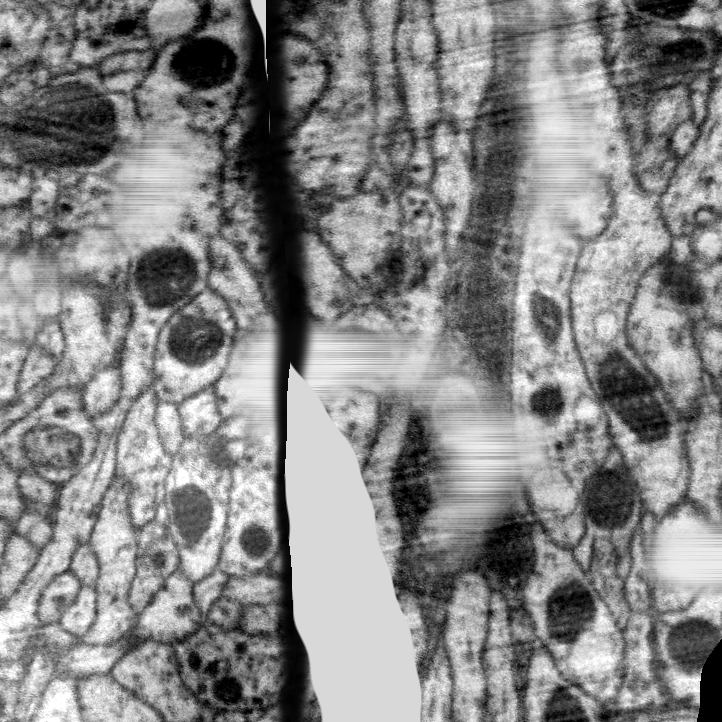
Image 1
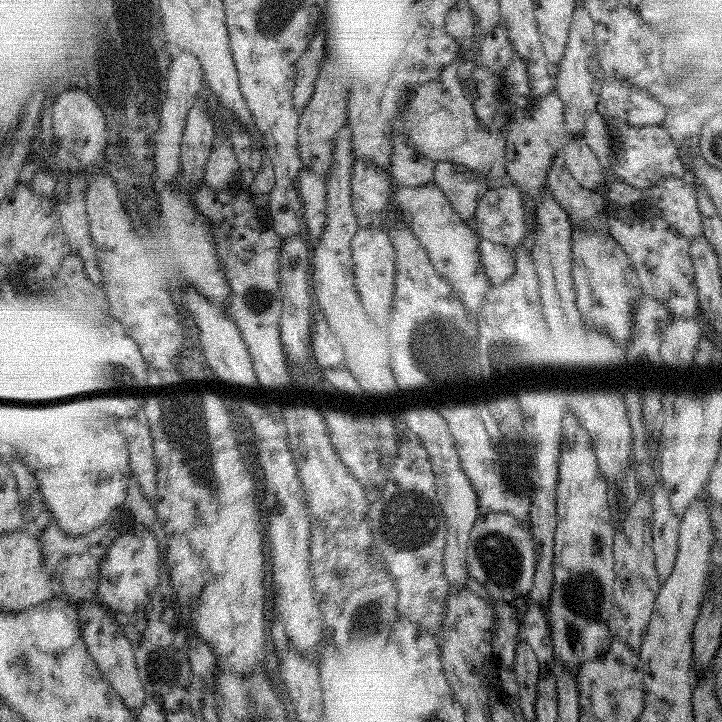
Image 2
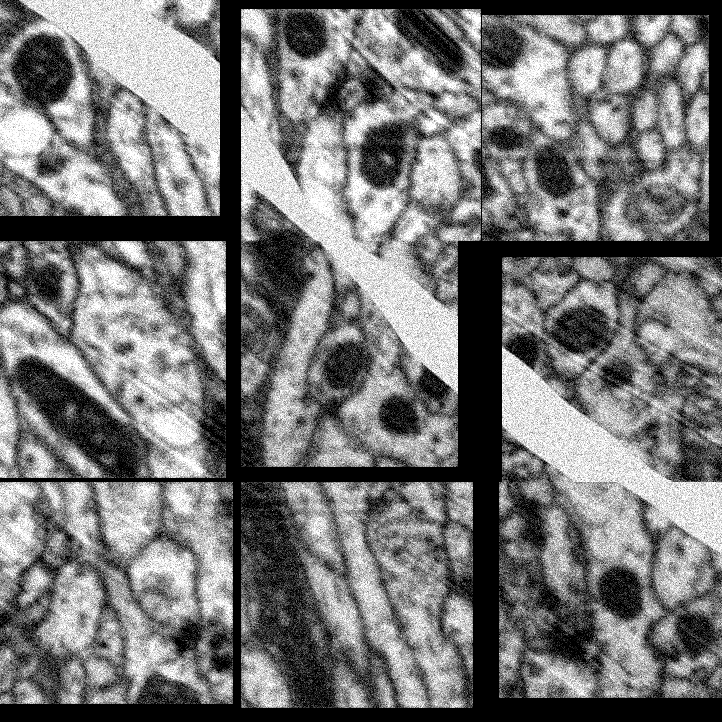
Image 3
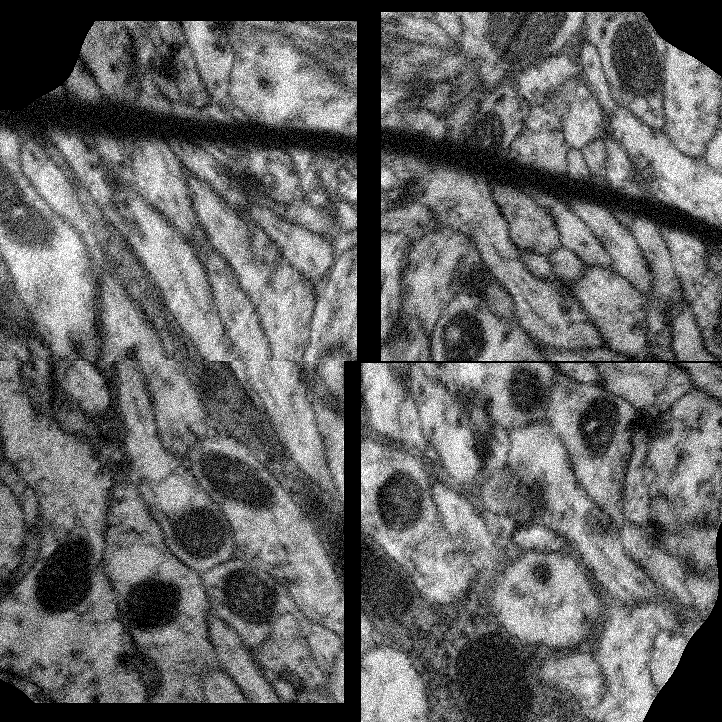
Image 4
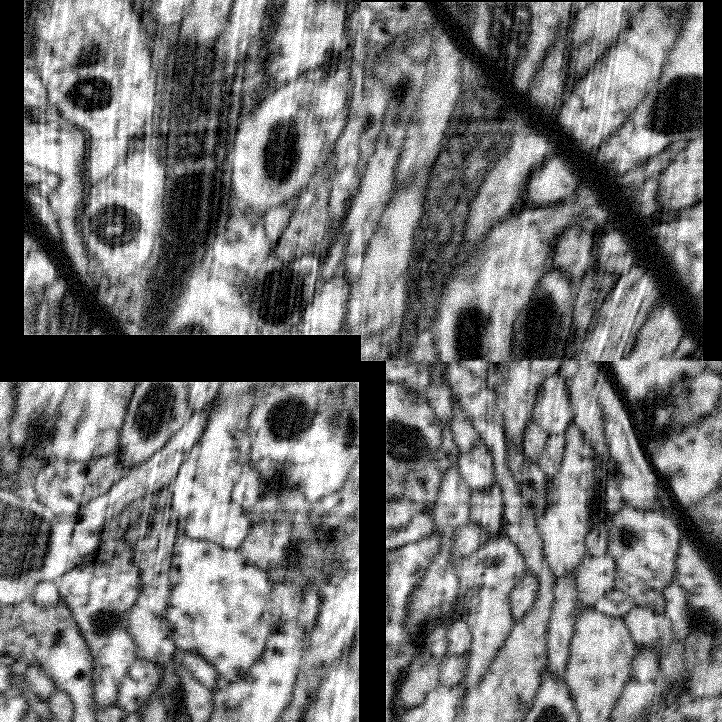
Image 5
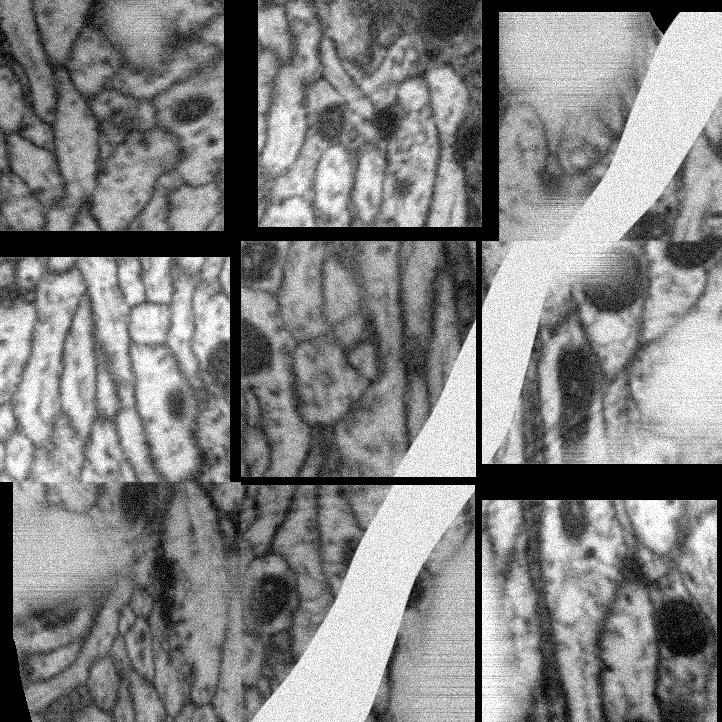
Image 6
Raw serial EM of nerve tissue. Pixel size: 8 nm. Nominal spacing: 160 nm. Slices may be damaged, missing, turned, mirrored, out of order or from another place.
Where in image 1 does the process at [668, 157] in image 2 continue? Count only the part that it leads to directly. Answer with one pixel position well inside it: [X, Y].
[17, 563]

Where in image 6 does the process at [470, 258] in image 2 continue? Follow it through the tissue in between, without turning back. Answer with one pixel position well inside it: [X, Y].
[192, 209]

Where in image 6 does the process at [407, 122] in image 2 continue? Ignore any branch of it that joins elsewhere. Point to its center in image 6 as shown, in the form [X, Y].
[125, 187]

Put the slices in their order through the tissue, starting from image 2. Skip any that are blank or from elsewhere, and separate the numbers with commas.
2, 6, 4, 5, 1, 3

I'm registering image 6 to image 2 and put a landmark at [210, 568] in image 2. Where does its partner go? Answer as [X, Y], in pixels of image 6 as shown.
[592, 553]

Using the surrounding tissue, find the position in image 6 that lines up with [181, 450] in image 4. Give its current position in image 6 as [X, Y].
[579, 370]

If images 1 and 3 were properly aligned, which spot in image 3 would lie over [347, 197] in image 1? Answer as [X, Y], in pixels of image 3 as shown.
[377, 509]

